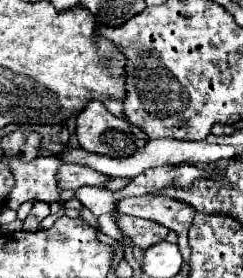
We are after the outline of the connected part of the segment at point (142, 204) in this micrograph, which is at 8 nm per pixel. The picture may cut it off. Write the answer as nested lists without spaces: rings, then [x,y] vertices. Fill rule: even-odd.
[[[140,196],[140,198],[124,198],[122,204],[116,208],[120,214],[132,214],[138,218],[154,220],[164,228],[178,234],[178,248],[182,252],[184,262],[190,258],[190,244],[188,244],[188,228],[196,210],[188,204],[180,204],[178,200],[168,200],[166,196]]]

